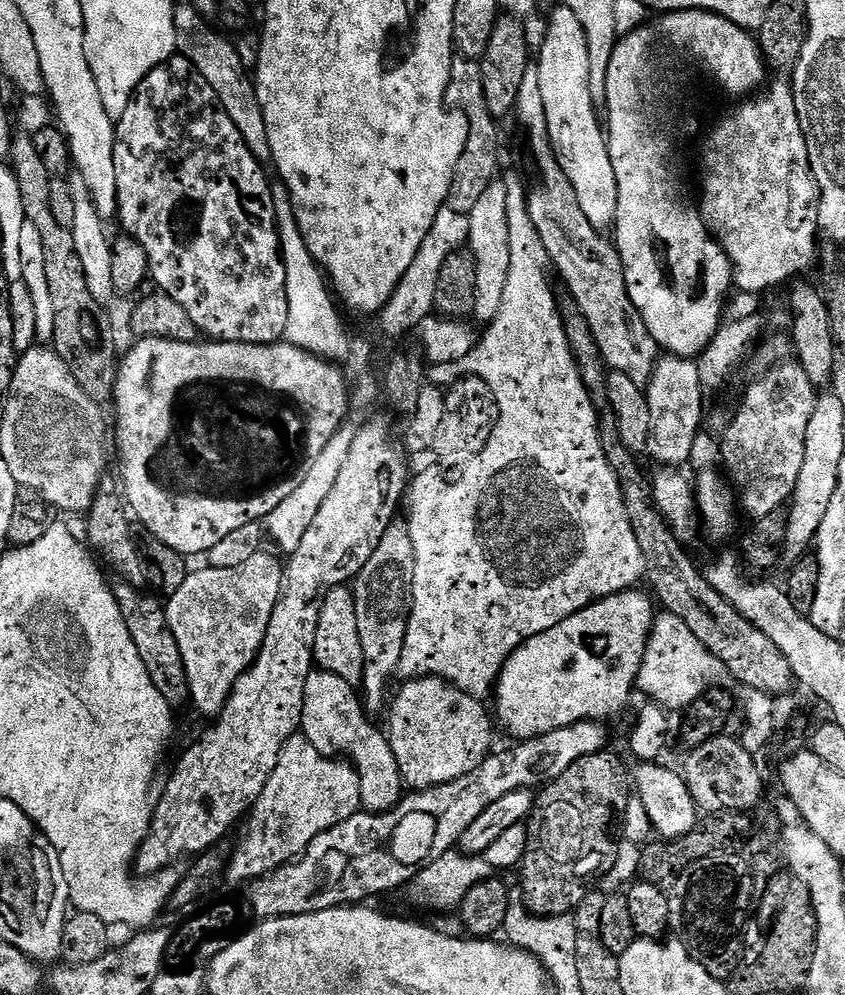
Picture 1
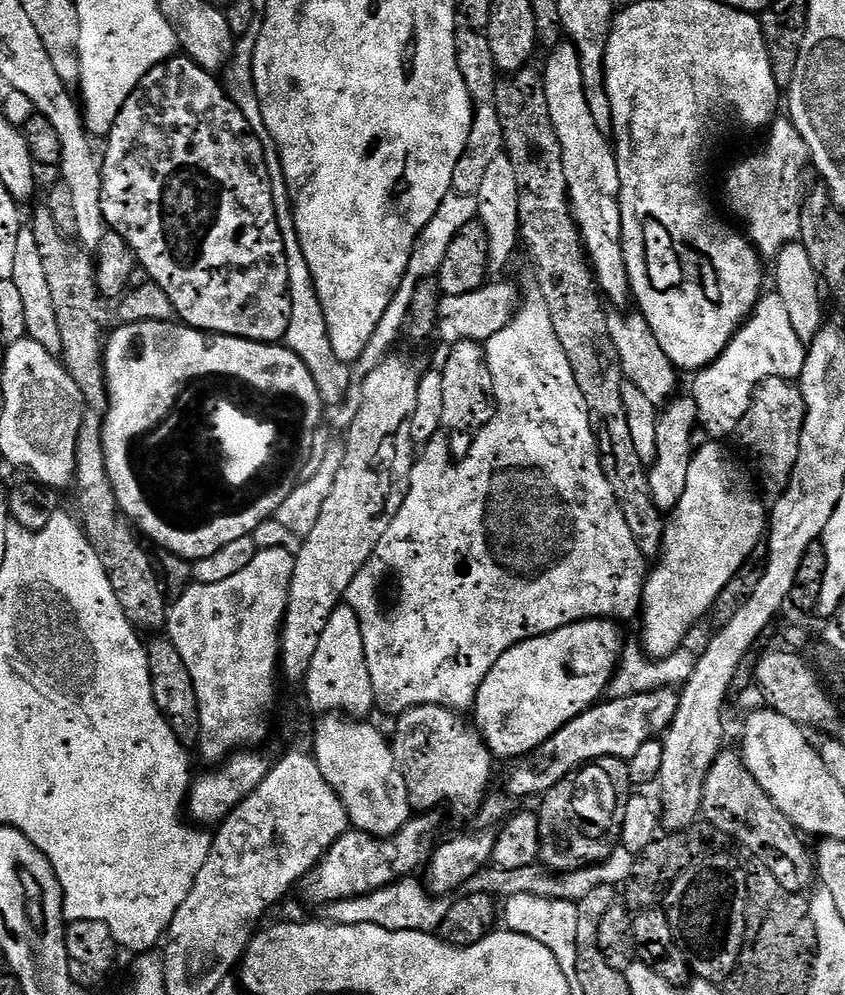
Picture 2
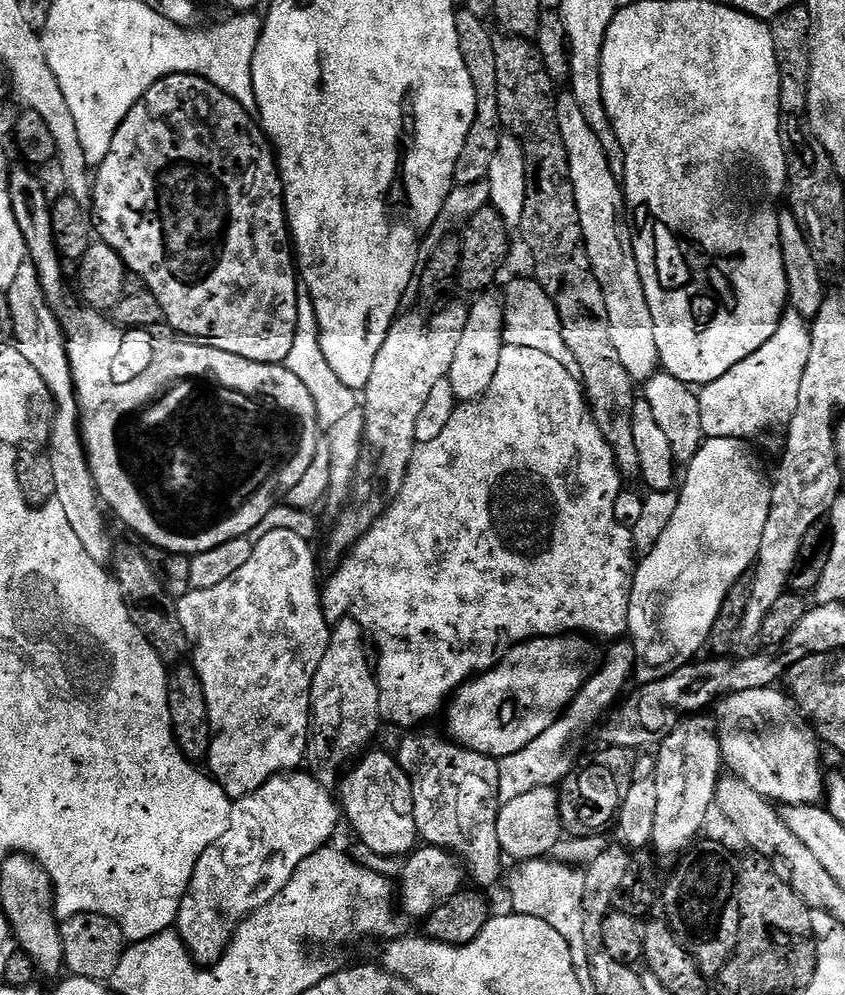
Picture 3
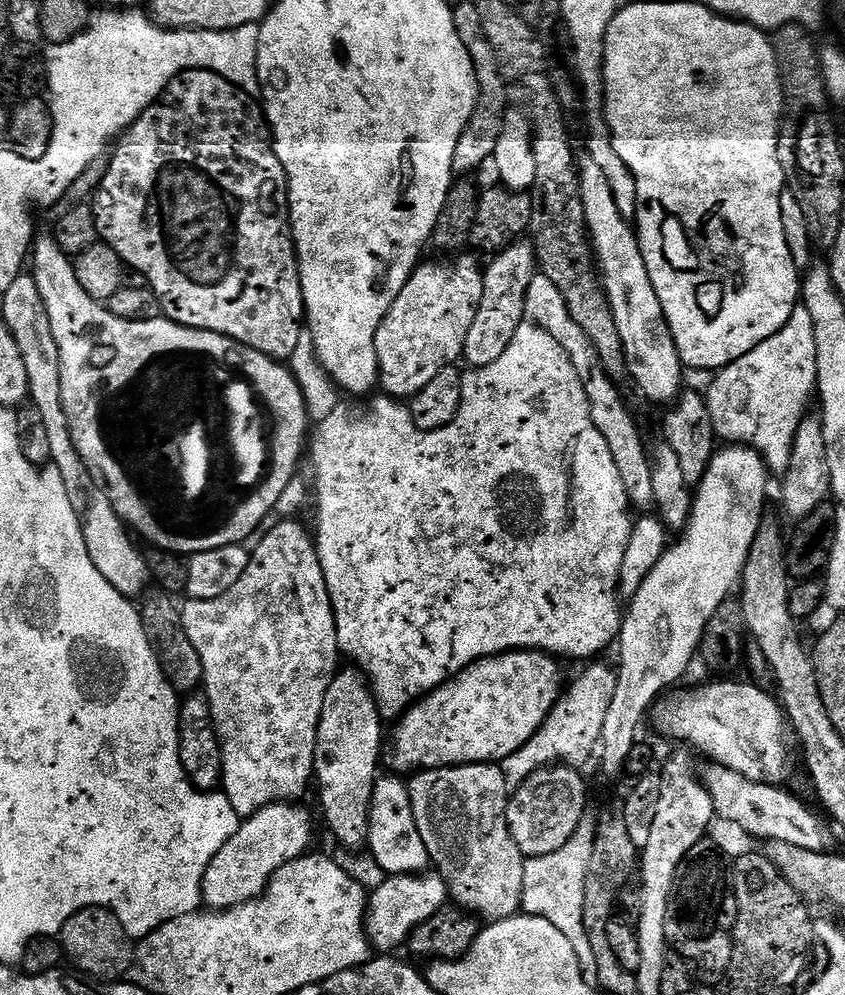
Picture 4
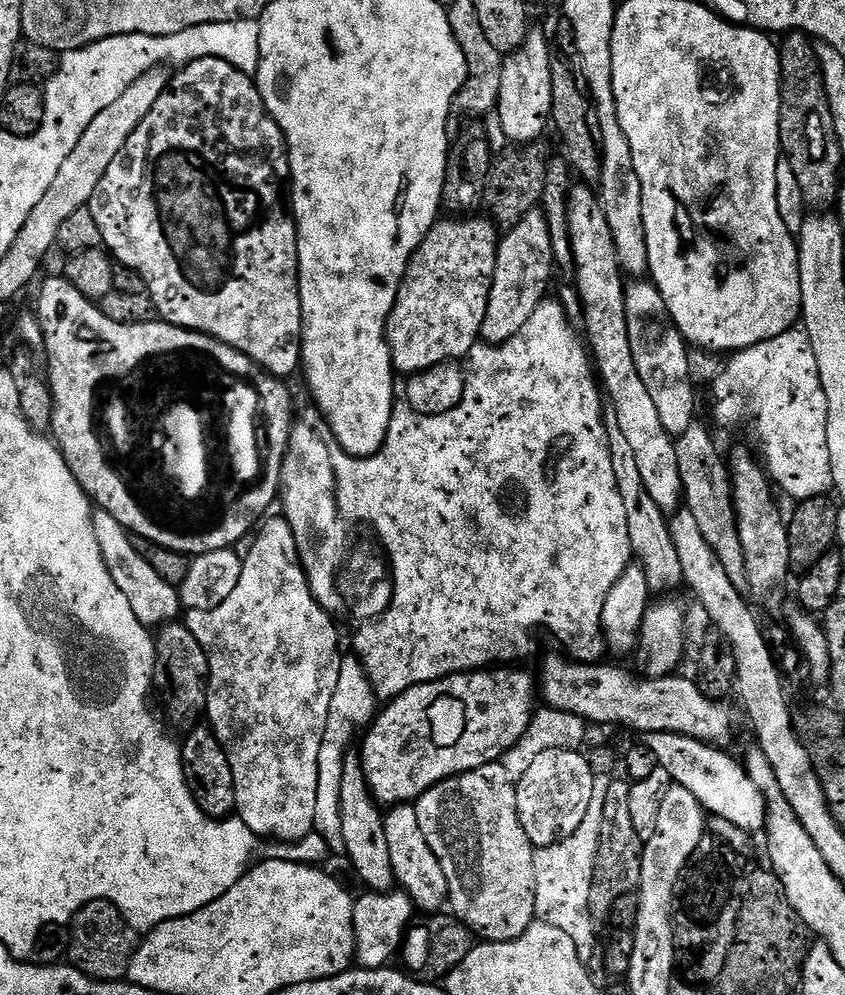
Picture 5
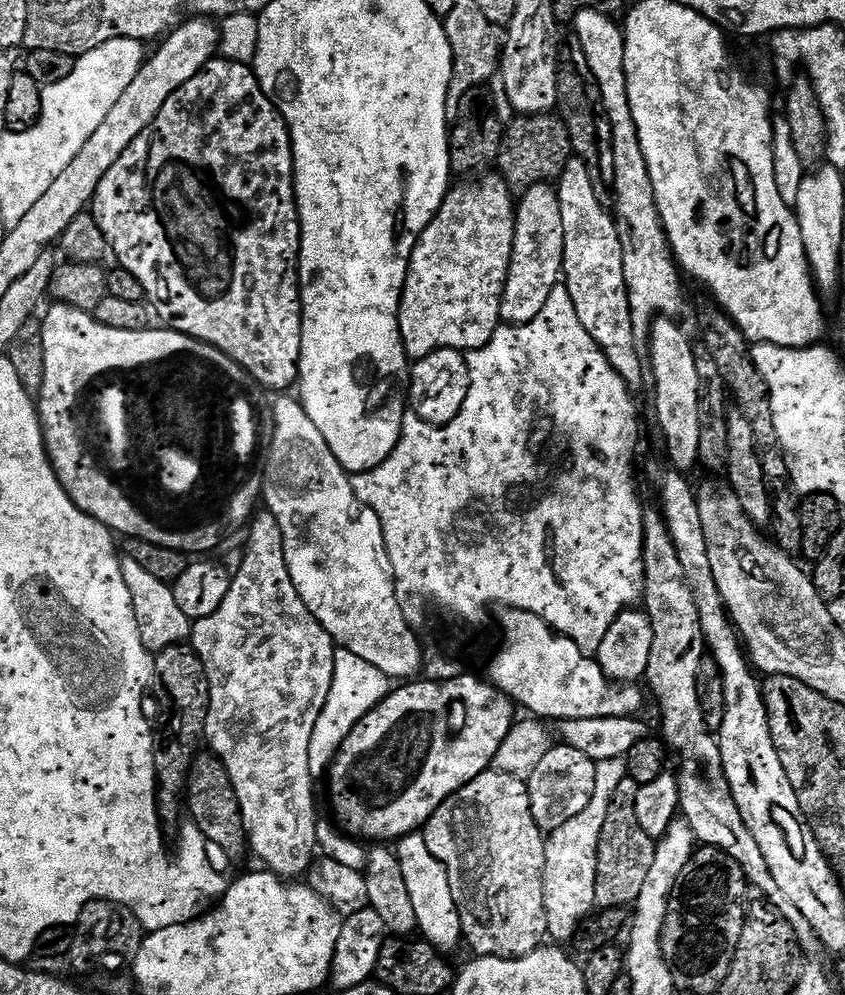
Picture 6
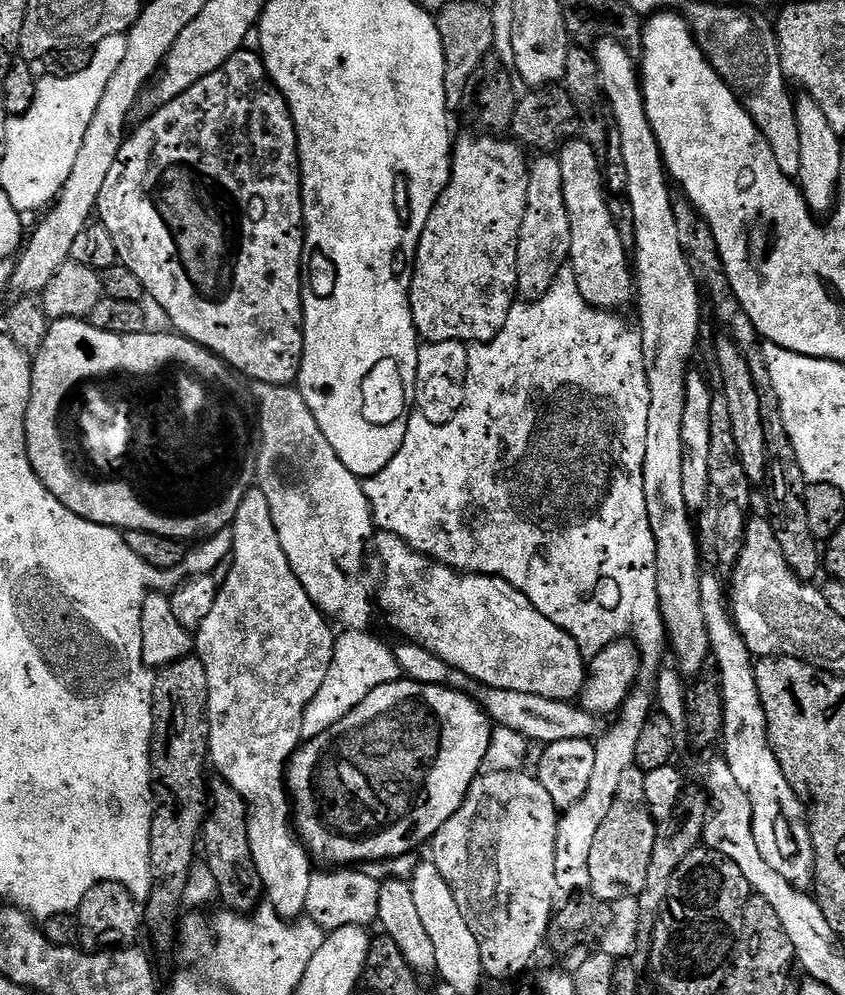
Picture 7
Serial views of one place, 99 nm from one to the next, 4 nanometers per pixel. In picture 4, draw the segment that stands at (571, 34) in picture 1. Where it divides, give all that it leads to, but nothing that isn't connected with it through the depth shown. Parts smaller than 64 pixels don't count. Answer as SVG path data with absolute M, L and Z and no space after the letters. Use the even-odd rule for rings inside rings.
M585 160L585 164L583 161L579 165L584 220L588 223L588 235L598 265L598 275L608 298L608 308L622 338L627 375L632 375L633 382L640 387L646 399L663 406L671 405L682 391L680 383L684 380L686 369L680 362L678 346L670 334L662 302L658 302L658 294L654 294L654 286L642 258L640 237L629 217L618 210L614 190L610 188L610 178L606 178L602 166L597 160Z

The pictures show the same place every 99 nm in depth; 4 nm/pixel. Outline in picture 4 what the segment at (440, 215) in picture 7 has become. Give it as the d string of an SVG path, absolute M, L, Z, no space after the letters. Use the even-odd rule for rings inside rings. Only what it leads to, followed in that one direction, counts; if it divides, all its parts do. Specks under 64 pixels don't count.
M457 255L456 261L453 264L447 264L447 259L436 258L440 260L432 260L421 263L414 271L412 277L406 282L406 286L402 286L402 294L398 294L398 298L394 298L394 306L390 306L390 310L386 314L386 318L382 318L382 322L378 326L378 334L376 335L376 353L378 354L378 366L380 367L380 378L378 381L379 387L385 388L387 395L392 398L411 398L416 396L423 388L430 386L433 378L438 378L438 374L442 374L442 370L453 367L464 354L464 347L466 346L466 334L470 334L470 326L474 326L474 318L480 309L482 302L482 290L484 289L484 274L482 271L482 264L479 264L472 256Z

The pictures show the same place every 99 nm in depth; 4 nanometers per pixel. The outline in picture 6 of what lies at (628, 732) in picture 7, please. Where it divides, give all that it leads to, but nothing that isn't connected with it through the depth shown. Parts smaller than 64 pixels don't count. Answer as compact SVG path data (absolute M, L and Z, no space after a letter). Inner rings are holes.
M625 758L597 761L595 788L590 805L558 830L549 833L545 841L546 866L543 874L543 901L546 902L548 936L560 944L575 939L580 925L595 909L595 885L598 876L599 840L604 826L605 814L622 780L628 777Z

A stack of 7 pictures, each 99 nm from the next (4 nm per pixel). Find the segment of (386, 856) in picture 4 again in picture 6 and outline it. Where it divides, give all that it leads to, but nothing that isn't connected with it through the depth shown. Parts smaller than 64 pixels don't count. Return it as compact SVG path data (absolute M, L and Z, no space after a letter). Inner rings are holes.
M411 832L409 836L395 841L394 851L398 866L402 866L402 874L406 878L406 890L410 893L411 904L414 905L419 935L439 952L451 954L462 944L462 933L458 906L450 890L450 874L446 874L446 866L442 866L442 862L438 862L438 858L430 854L430 846L426 846L426 838L420 832Z

